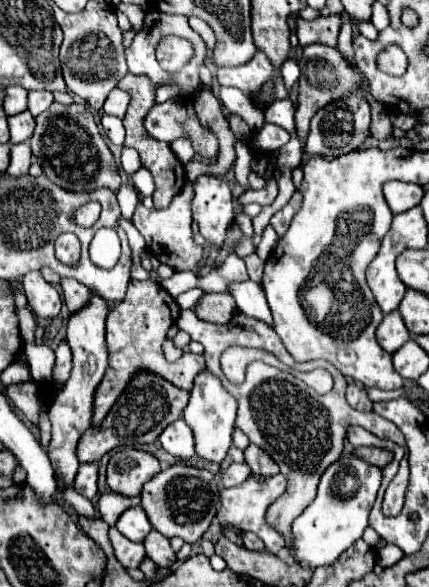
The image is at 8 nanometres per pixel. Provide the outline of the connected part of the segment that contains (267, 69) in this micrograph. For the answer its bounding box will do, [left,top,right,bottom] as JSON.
[216,51,288,99]

